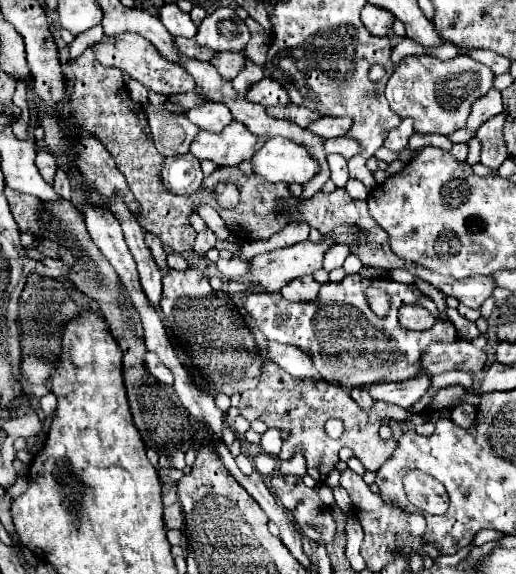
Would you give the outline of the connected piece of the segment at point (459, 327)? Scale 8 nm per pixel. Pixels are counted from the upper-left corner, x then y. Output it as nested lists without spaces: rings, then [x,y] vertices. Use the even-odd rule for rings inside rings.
[[[447,307],[446,312],[451,322],[453,319],[454,326],[458,332],[459,337],[465,338],[467,340],[472,340],[481,334],[475,322],[470,322],[460,315],[452,315],[459,314],[457,309]]]

